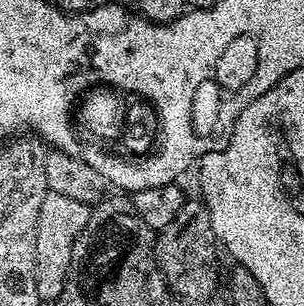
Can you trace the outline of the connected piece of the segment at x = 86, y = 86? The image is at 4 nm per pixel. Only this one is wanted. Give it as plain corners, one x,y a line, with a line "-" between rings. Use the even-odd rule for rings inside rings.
90,79
90,83
82,83
74,95
70,95
70,107
66,107
66,123
70,123
70,139
81,147
90,147
94,151
102,151
102,155
110,155
112,161
122,163
151,163
156,161
158,151
162,151
162,139
166,136
166,123
162,123
162,107
154,95
146,95
146,91
134,91
134,87
122,87
122,83
110,83
110,79
-
134,107
150,107
150,115
154,115
154,135
150,135
150,147
126,147
126,127
130,127
130,111

